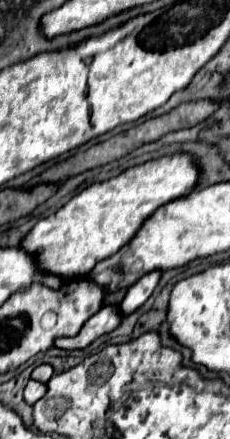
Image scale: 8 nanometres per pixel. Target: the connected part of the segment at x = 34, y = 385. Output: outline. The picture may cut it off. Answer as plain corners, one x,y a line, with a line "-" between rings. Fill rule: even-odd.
28,381
26,389
24,389
24,399
26,399
26,403
34,405
34,403
36,403
38,399
42,399
42,397
46,395
46,391
48,391
46,383
38,383
38,381

